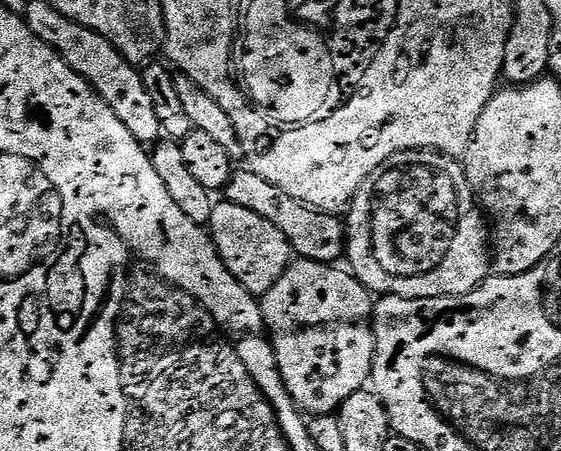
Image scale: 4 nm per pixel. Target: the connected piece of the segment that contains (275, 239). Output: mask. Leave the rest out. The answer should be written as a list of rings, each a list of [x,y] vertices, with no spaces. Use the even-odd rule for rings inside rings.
[[[216,202],[211,209],[209,234],[220,261],[229,269],[231,276],[253,296],[267,295],[293,262],[291,246],[285,241],[281,229],[273,229],[265,217],[257,217],[257,213],[241,209],[241,205]]]

